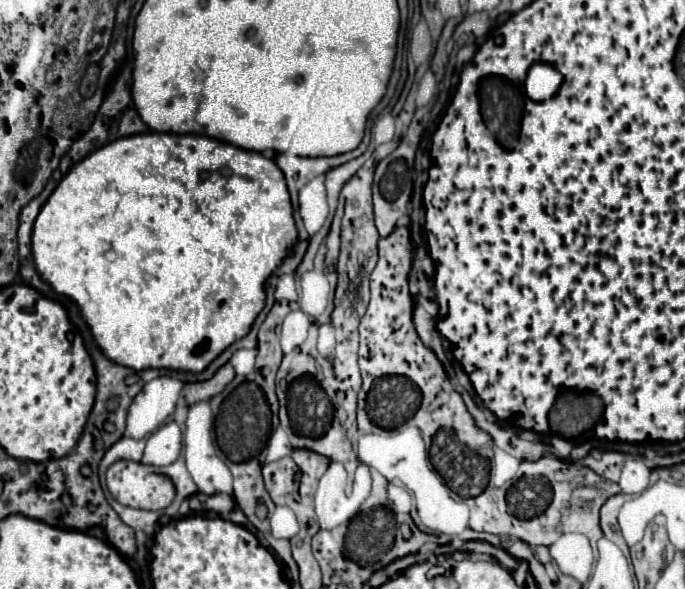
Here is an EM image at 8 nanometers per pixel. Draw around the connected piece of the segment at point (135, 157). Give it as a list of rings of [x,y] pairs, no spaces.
[[[145,132],[119,138],[77,162],[43,204],[31,236],[33,262],[39,276],[49,282],[49,286],[57,294],[67,296],[77,304],[81,318],[93,334],[93,340],[111,362],[123,364],[131,370],[169,368],[177,372],[203,372],[221,352],[225,352],[225,348],[249,334],[251,324],[265,306],[267,280],[271,278],[275,268],[291,254],[295,244],[297,228],[287,184],[283,180],[283,172],[273,160],[265,158],[259,152],[247,152],[231,144],[211,140],[207,136],[179,136],[161,132]]]

